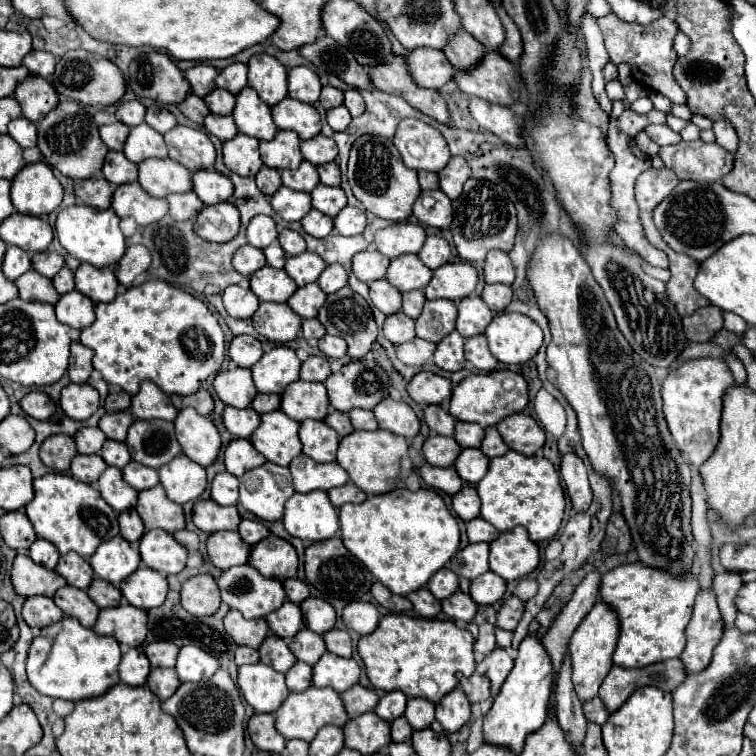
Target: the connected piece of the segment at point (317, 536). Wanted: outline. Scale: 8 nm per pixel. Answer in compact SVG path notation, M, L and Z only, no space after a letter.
M324 491L294 493L286 501L284 527L302 541L322 541L340 535L338 511Z

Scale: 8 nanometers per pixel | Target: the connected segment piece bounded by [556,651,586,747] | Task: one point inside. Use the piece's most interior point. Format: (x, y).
(569, 710)

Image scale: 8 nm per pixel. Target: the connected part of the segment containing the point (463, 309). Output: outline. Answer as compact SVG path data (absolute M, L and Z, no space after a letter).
M464 297L458 303L458 325L456 329L462 333L462 337L472 337L484 333L488 323L492 321L494 313L488 309L488 305L478 297Z

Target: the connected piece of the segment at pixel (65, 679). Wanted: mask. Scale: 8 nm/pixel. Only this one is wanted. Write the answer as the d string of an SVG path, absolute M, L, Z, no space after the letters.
M64 617L58 623L56 639L50 647L46 661L36 669L36 639L32 641L26 671L32 685L46 693L48 697L80 701L82 697L96 697L108 691L108 687L116 685L118 679L118 663L120 663L120 647L114 637L100 637L92 629L82 627L74 617Z

